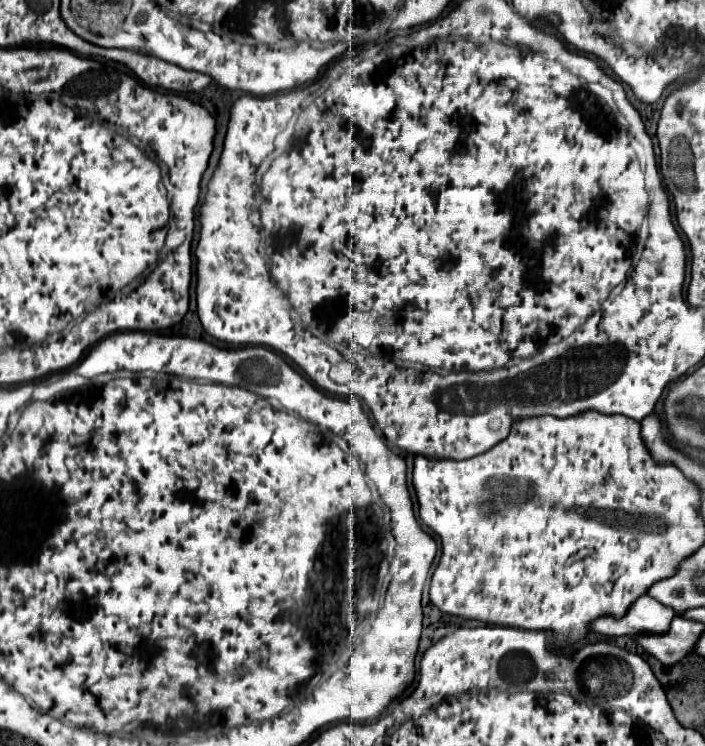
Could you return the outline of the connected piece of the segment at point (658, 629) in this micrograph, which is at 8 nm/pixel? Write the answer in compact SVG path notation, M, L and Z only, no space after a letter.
M641 596L623 618L597 618L593 622L593 630L605 636L665 634L673 616L671 608L659 604L651 596Z

